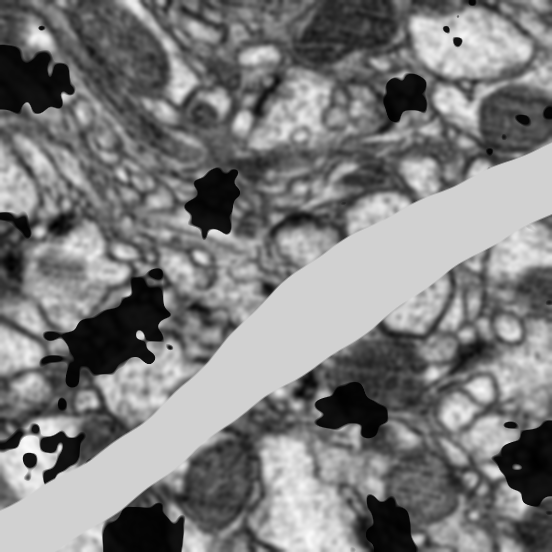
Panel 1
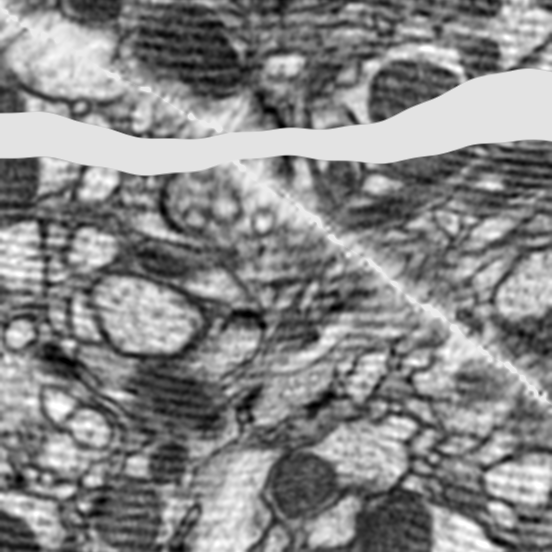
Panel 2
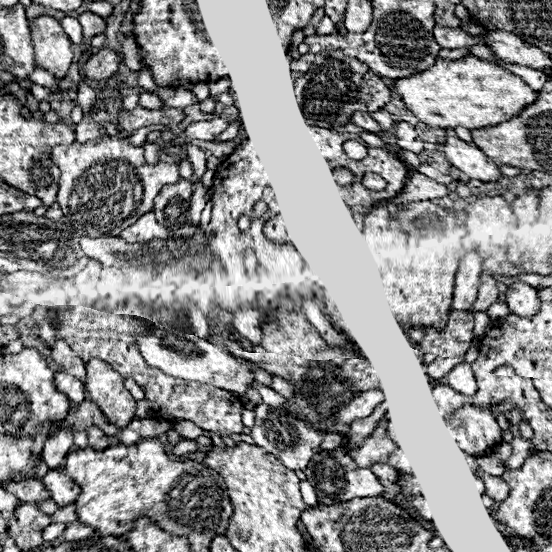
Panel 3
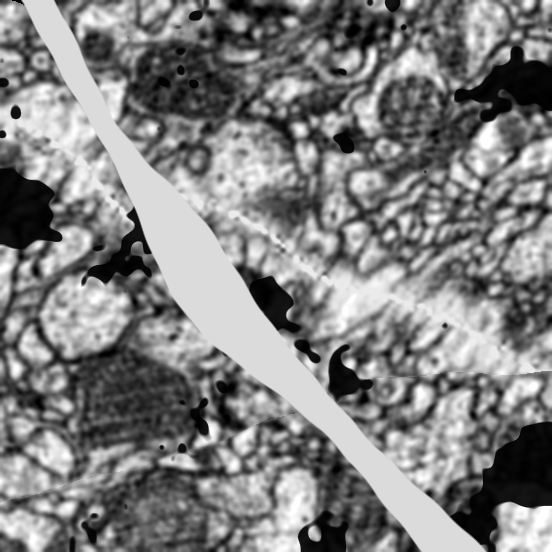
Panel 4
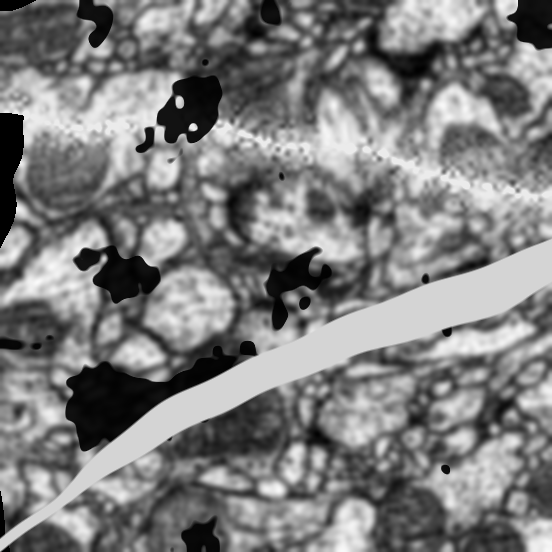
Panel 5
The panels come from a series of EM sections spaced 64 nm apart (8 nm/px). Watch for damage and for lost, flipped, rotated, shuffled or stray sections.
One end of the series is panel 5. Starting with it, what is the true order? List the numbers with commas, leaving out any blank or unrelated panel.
5, 4, 1, 2, 3

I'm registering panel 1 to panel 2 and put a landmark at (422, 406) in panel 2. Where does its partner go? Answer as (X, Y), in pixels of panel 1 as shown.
(116, 295)

